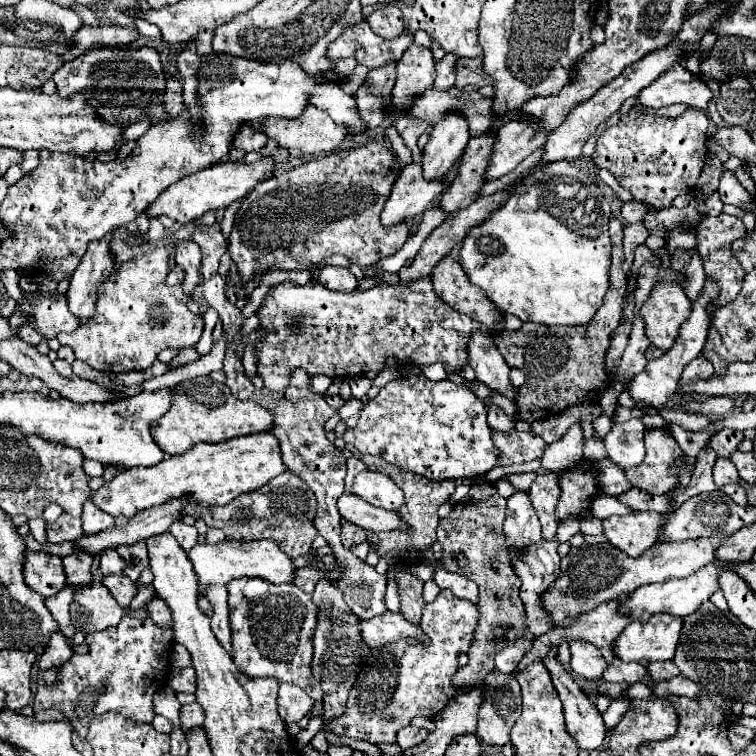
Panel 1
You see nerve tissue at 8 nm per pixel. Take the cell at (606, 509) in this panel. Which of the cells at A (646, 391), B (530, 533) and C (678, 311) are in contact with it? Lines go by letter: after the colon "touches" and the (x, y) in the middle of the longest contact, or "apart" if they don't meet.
A: apart
B: apart
C: apart

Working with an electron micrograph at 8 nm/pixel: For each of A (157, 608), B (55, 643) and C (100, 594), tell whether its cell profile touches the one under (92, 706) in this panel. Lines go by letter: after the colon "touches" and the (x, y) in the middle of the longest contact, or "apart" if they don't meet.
A: touches (158, 625)
B: touches (57, 666)
C: touches (107, 628)

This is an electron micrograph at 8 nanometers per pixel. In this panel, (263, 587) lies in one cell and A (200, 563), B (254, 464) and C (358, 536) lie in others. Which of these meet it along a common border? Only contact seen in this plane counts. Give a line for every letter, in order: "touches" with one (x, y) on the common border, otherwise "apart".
A: touches (259, 578)
B: apart
C: apart

